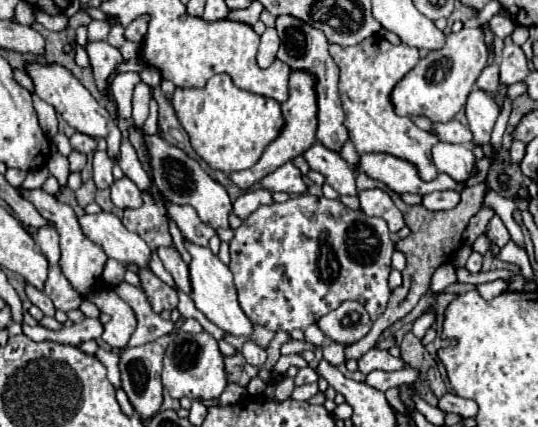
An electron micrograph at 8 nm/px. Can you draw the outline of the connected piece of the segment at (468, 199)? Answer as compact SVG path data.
M356 173L356 185L358 185L358 191L374 189L374 187L386 191L392 197L392 201L396 203L396 207L402 211L404 221L406 221L406 225L410 227L412 233L406 239L400 239L396 243L396 249L400 249L406 255L406 261L408 261L406 263L406 275L410 277L410 289L408 289L408 295L406 295L406 299L402 303L396 303L398 299L392 297L392 301L388 303L388 309L374 321L374 329L370 329L370 333L364 339L360 339L358 343L346 347L346 359L360 359L360 355L364 355L366 351L370 351L376 345L376 341L382 335L382 331L388 329L392 323L400 321L402 317L406 317L416 307L416 303L420 301L420 297L430 291L432 273L440 265L448 263L450 257L452 257L450 253L462 245L462 233L466 231L468 221L480 211L482 199L484 199L484 183L478 183L474 187L468 187L468 189L462 191L462 201L460 201L460 205L456 209L450 209L450 211L430 211L424 205L406 205L394 191L390 191L388 187L384 187L384 183L368 179L368 175L364 175L364 173Z

